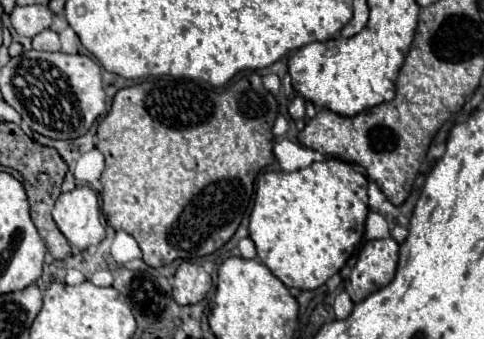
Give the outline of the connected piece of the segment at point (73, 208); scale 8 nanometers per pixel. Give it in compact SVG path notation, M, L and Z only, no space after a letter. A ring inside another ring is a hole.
M75 187L69 193L61 193L53 207L53 219L67 241L79 251L85 251L89 245L99 245L105 239L99 199L91 187Z

